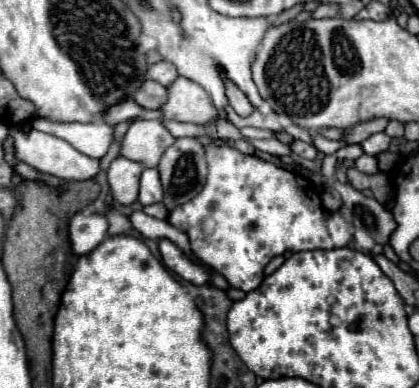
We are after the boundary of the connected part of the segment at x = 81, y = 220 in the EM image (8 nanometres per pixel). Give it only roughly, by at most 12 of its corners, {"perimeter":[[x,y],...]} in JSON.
{"perimeter":[[77,212],[69,224],[75,254],[87,254],[107,236],[103,214]]}

